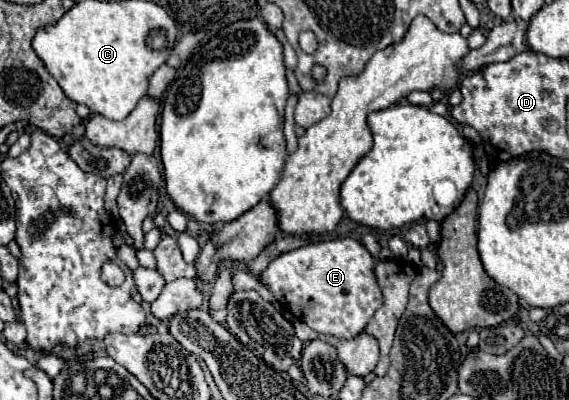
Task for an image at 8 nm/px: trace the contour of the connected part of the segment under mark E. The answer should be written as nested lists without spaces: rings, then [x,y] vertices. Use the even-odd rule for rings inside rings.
[[[349,237],[319,241],[317,245],[305,245],[279,255],[261,273],[261,283],[271,289],[281,305],[285,303],[285,307],[311,329],[343,339],[359,335],[379,309],[371,307],[375,299],[379,299],[379,303],[383,299],[375,279],[373,255],[361,241]],[[365,303],[369,303],[369,307],[365,307]]]

